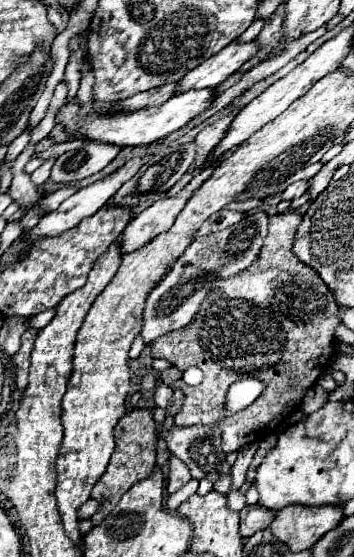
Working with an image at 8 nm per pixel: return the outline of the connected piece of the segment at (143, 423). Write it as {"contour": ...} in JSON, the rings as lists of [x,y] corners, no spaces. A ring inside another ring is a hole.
{"contour":[[[134,409],[132,413],[126,413],[114,427],[114,441],[116,441],[116,447],[106,467],[106,473],[98,479],[98,483],[92,489],[92,499],[102,503],[100,509],[90,517],[94,525],[102,523],[102,519],[116,507],[120,497],[130,487],[134,487],[134,483],[140,483],[142,479],[148,479],[152,475],[154,461],[156,461],[156,441],[158,441],[158,431],[152,419],[152,409]]]}

